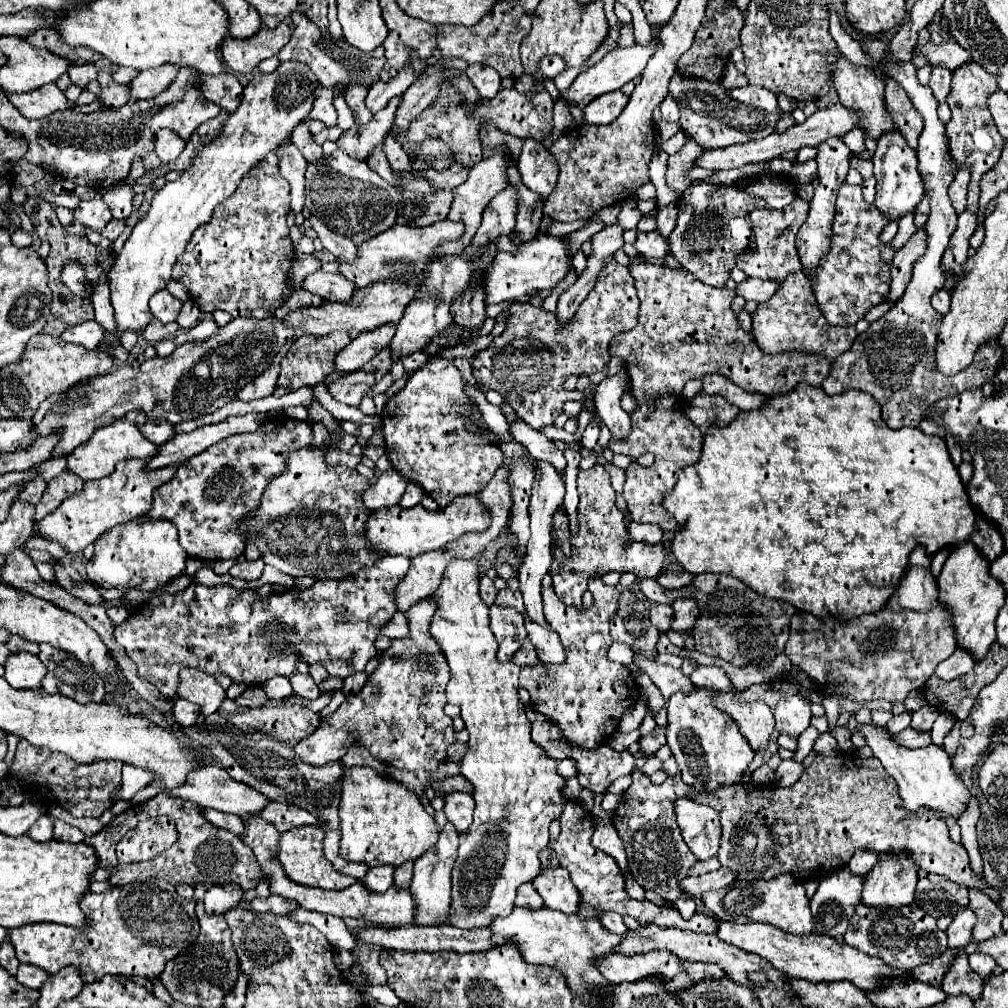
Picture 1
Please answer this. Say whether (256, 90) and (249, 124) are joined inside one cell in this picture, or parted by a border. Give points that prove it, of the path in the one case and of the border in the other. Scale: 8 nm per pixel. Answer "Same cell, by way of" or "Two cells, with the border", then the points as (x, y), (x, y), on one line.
Same cell, by way of (255, 107)

